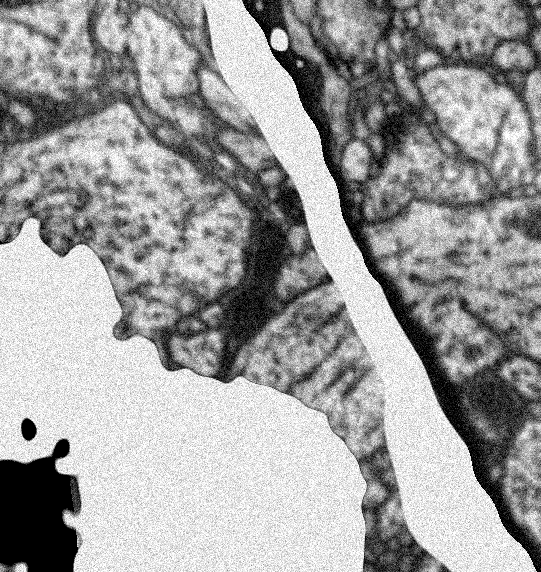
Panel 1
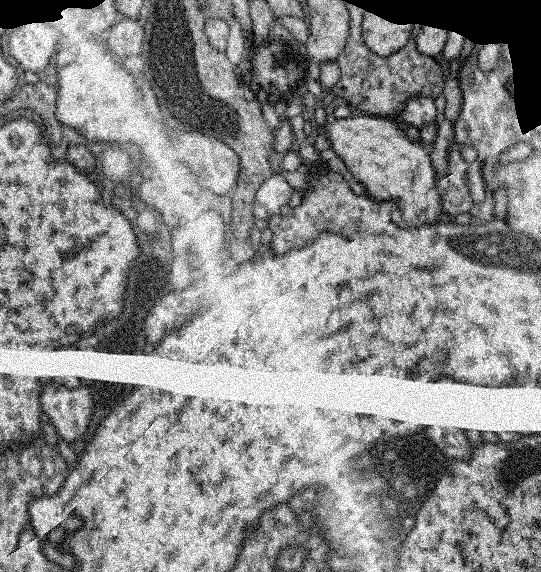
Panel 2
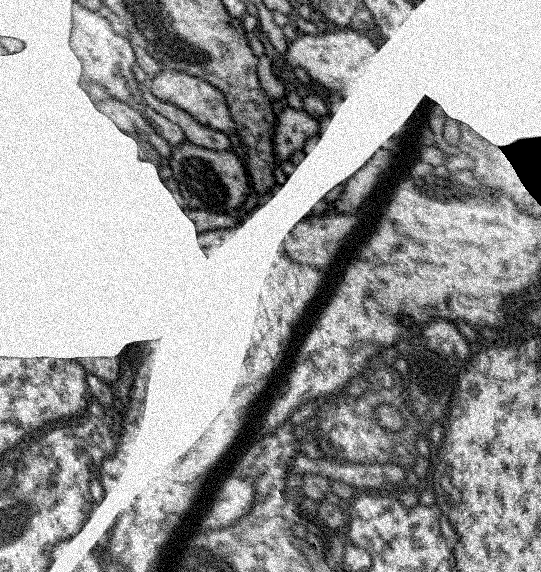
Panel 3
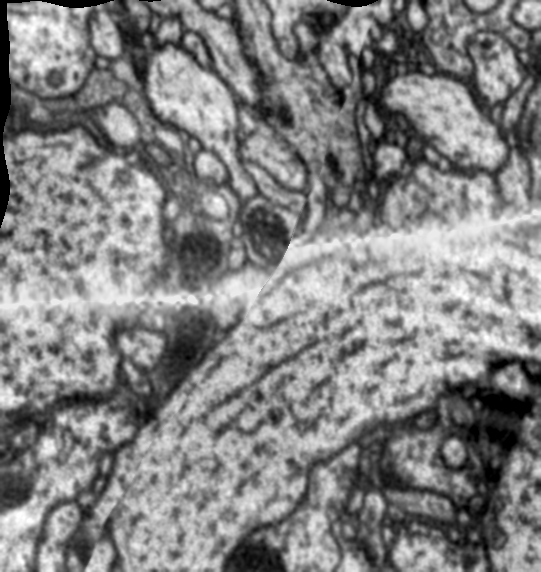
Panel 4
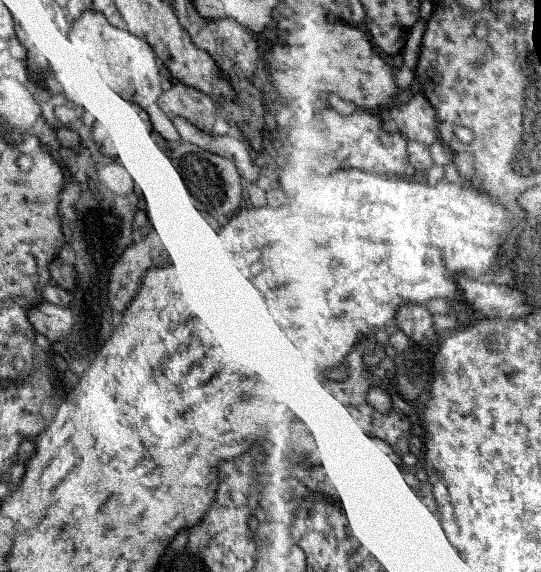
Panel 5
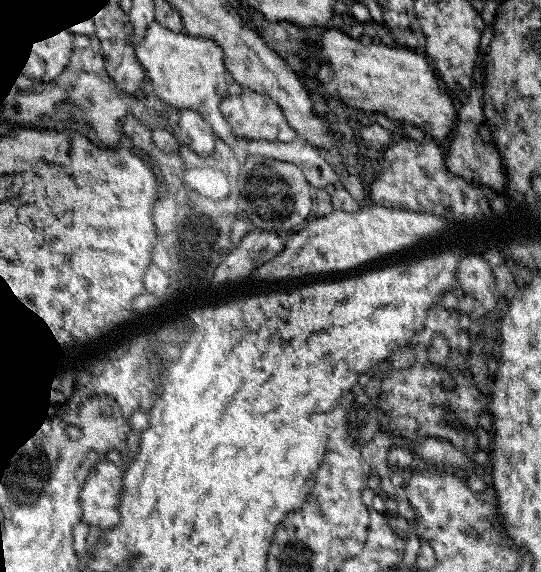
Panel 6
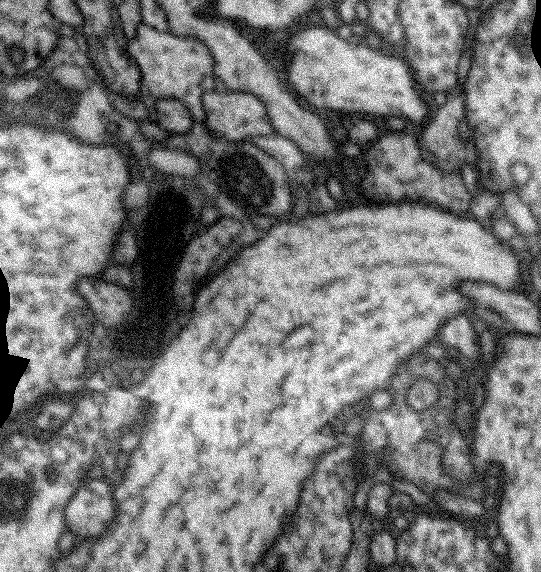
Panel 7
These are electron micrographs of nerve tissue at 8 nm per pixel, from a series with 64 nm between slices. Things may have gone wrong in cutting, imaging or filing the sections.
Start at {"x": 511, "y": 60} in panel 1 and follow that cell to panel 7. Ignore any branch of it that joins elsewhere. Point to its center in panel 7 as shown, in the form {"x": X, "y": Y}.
{"x": 434, "y": 47}

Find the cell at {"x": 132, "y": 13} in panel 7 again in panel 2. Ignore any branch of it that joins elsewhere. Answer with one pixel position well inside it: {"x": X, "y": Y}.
{"x": 98, "y": 15}

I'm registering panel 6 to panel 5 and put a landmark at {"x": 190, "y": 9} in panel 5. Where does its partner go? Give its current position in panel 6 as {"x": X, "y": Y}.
{"x": 254, "y": 7}

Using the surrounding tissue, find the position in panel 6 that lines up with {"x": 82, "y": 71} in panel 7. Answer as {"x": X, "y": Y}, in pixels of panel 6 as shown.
{"x": 97, "y": 80}

